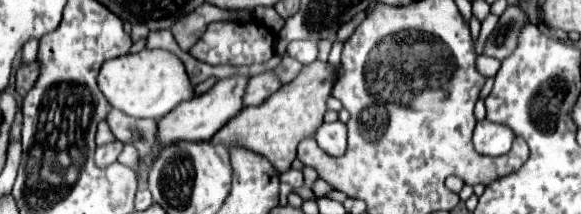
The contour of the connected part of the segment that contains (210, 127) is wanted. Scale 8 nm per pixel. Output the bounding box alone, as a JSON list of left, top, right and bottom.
[151,76,247,162]

